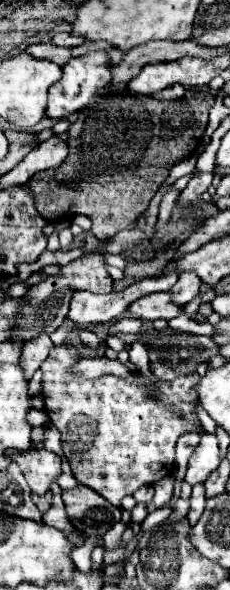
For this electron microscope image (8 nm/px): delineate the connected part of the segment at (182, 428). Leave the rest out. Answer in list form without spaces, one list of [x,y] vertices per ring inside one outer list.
[[[53,347],[49,359],[44,361],[40,370],[43,373],[43,393],[51,393],[55,399],[47,399],[47,413],[51,423],[61,431],[63,445],[73,443],[73,477],[97,491],[111,505],[119,505],[125,495],[133,495],[139,487],[153,485],[161,481],[165,475],[173,473],[173,457],[175,443],[183,433],[195,433],[199,429],[199,419],[195,413],[197,393],[193,385],[200,381],[199,373],[191,373],[189,377],[177,377],[175,381],[159,381],[154,383],[143,375],[133,377],[115,377],[105,375],[95,381],[85,381],[70,372],[70,366],[79,361],[81,347]]]

